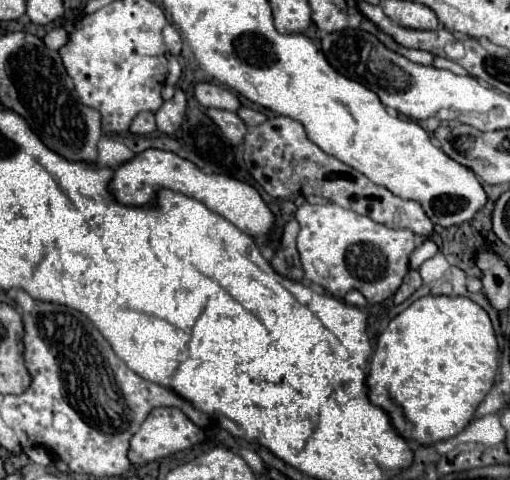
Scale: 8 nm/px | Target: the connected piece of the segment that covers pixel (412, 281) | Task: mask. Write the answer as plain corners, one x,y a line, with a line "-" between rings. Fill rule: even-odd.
410,270
410,272
404,276
402,286
400,286
398,292
394,294
394,302
396,302
396,304
402,304
402,302
404,302
412,292
416,292
420,286
422,286
420,274
418,274
416,270

